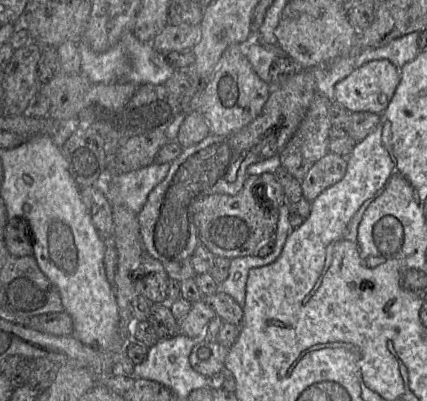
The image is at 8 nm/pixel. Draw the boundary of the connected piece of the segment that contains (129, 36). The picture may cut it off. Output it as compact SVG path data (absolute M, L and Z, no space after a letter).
M133 32L125 33L120 41L103 53L96 53L81 39L78 41L81 58L81 72L92 84L97 83L136 83L136 84L164 84L175 72L156 51L151 43L142 42Z

